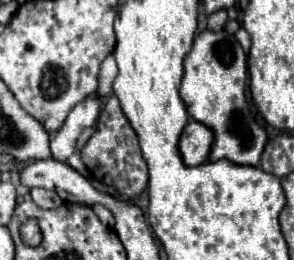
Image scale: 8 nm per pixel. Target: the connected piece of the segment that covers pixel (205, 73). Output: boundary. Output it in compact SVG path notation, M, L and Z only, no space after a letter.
M203 30L185 58L185 74L181 84L181 98L187 104L189 114L209 126L215 134L209 160L227 158L235 164L257 166L261 152L267 144L267 132L247 114L245 102L247 88L247 56L237 38L227 32Z

